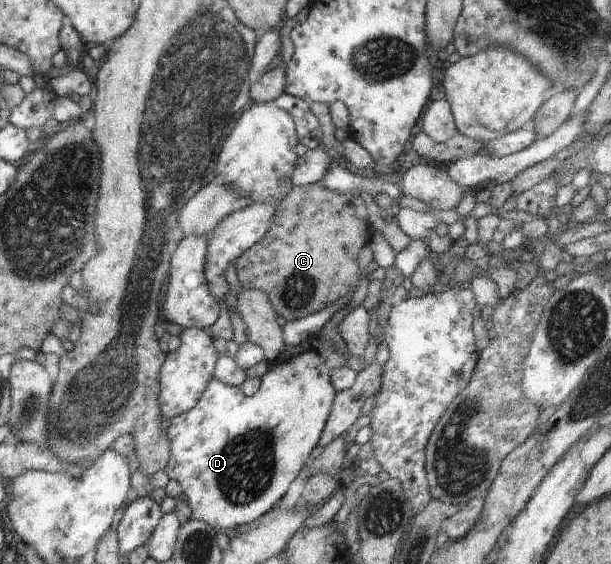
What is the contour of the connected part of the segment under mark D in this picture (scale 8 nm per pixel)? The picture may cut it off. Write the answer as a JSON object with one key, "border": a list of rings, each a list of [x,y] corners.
{"border":[[[320,330],[297,347],[285,347],[283,357],[261,377],[260,390],[254,396],[243,396],[240,386],[224,385],[213,378],[191,411],[169,420],[166,429],[170,439],[170,459],[164,472],[180,485],[192,510],[191,520],[206,523],[216,531],[234,534],[275,507],[306,462],[311,460],[310,453],[320,442],[337,395],[330,381],[332,371],[348,367],[350,357],[348,345],[344,352],[337,351],[332,339],[322,335]]]}

